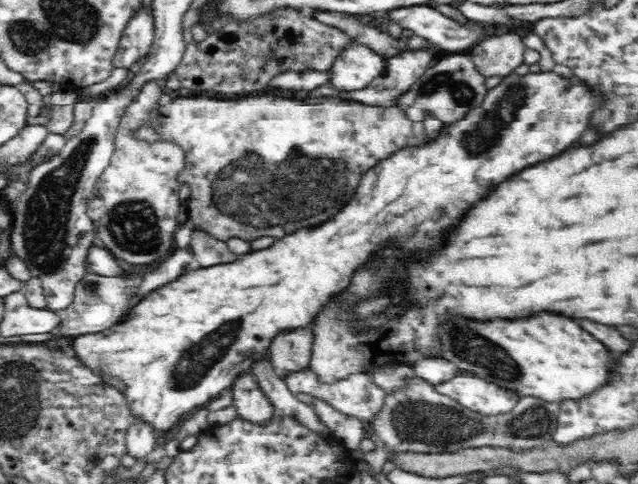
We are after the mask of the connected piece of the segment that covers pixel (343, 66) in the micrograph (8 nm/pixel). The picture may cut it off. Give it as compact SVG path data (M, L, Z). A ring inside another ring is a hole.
M352 40L334 58L330 81L339 90L361 90L382 74L383 62L372 48Z

